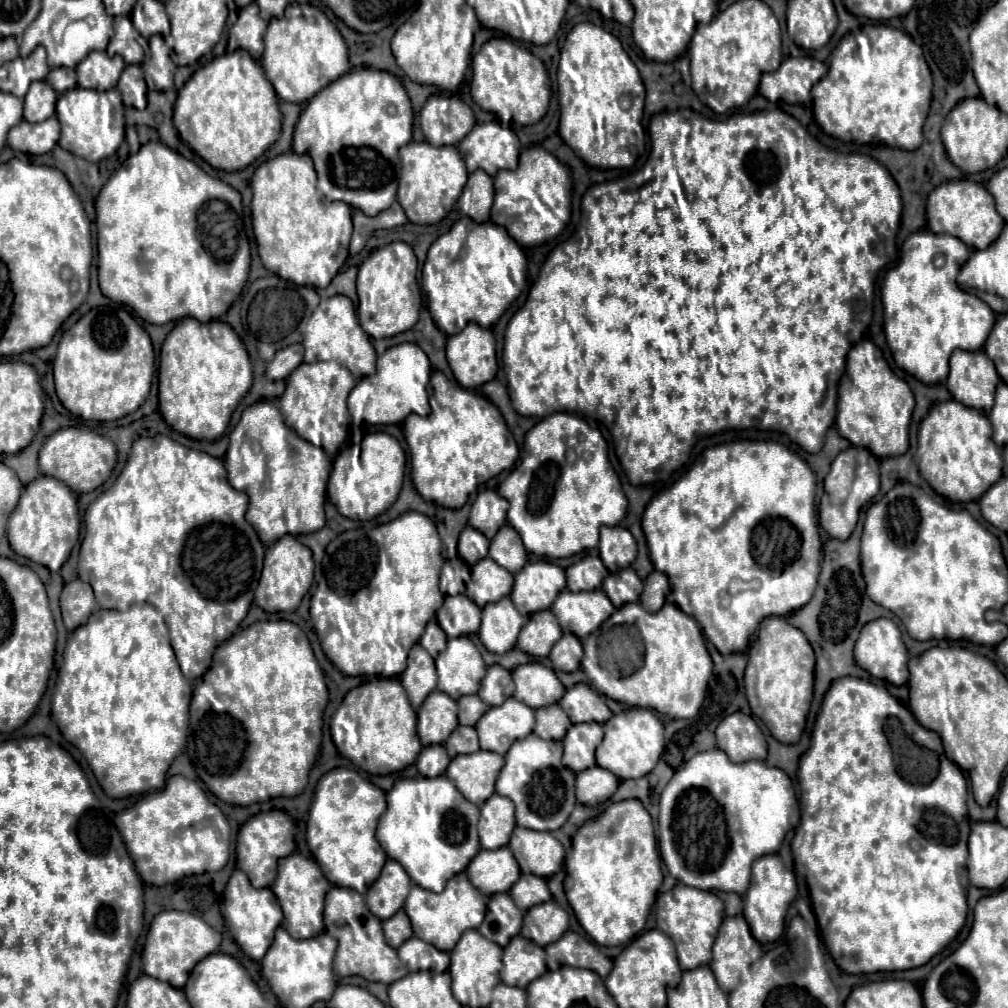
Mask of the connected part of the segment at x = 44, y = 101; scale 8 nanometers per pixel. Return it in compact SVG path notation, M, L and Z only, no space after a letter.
M34 82L24 98L24 120L38 122L54 116L58 94L46 82Z

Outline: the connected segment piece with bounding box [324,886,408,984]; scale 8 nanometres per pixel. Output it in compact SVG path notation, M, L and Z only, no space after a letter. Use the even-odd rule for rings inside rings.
M330 888L326 894L324 926L326 932L338 940L338 950L334 956L334 972L338 976L362 976L368 982L392 984L408 974L408 968L398 960L396 950L384 942L380 920L376 920L366 908L364 896L352 888Z

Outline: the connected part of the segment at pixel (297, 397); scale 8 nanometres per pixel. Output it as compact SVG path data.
M336 360L314 364L304 362L288 376L286 392L280 398L280 412L286 424L310 444L324 448L332 463L341 449L340 444L348 436L350 414L346 408L346 398L354 388L354 384L356 380L352 372L346 366L338 364Z

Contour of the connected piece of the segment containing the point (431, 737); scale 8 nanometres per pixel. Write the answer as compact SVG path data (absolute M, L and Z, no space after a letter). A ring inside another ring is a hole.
M434 690L418 708L418 736L422 746L442 744L458 726L458 704L444 692Z

